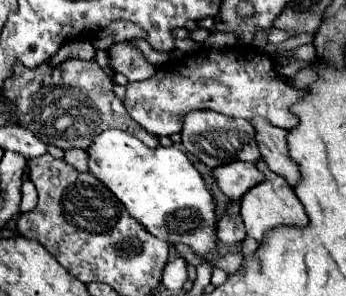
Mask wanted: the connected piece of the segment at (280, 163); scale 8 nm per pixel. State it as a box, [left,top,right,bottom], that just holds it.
[250,119,300,185]

